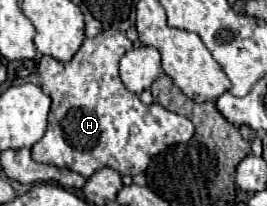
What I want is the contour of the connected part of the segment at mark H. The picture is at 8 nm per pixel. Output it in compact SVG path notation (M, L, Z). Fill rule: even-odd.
M105 30L97 34L95 38L85 38L79 52L69 62L59 62L51 56L41 58L37 72L41 78L43 92L47 92L51 98L51 112L49 112L49 126L43 140L39 140L39 144L31 148L33 160L43 164L53 164L59 168L69 168L85 178L89 178L99 168L113 168L121 176L125 174L135 176L145 172L151 158L159 154L161 150L165 150L167 146L189 142L189 138L193 136L191 120L187 120L185 116L173 114L159 104L145 106L139 100L139 96L123 88L123 82L119 78L119 60L131 48L133 48L133 42L123 32Z

